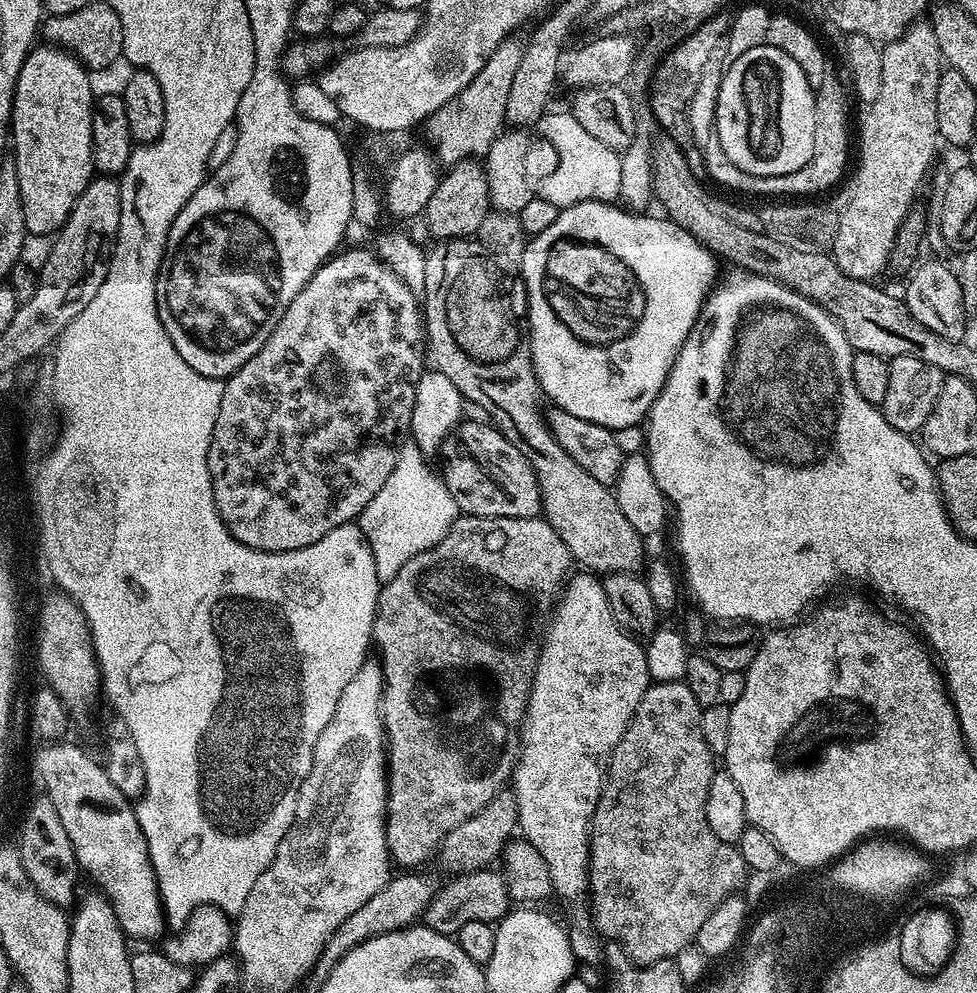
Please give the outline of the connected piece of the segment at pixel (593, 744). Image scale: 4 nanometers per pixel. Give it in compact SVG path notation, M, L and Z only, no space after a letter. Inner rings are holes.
M573 575L563 585L562 595L542 636L528 709L524 711L522 747L518 752L511 783L518 802L519 831L523 839L534 846L538 854L542 854L542 862L546 862L550 870L553 893L568 903L567 923L570 927L567 933L570 950L577 961L584 965L600 964L602 960L602 937L594 927L594 916L589 905L580 901L590 892L588 842L592 835L592 819L604 789L608 763L612 760L626 726L632 720L642 694L648 689L650 677L648 653L639 639L627 634L615 621L603 583L595 575L580 575L584 576Z

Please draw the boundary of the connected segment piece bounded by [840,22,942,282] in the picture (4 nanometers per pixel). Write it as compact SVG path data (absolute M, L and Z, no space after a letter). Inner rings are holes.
M917 22L911 24L910 27L902 33L898 39L887 41L880 48L880 53L882 54L882 90L878 93L878 98L870 105L867 105L866 111L868 113L864 116L864 121L860 124L860 162L855 165L854 170L860 174L860 180L856 180L856 200L852 200L852 208L848 208L848 216L844 216L844 224L840 224L840 230L844 230L846 226L852 226L854 222L850 220L858 220L860 218L860 244L856 242L856 246L860 246L860 258L856 254L856 272L854 274L848 275L850 278L855 280L866 280L869 282L875 281L876 275L885 267L889 267L890 259L892 257L892 248L896 244L896 235L898 230L902 226L902 222L908 217L909 212L913 209L914 204L912 204L912 199L916 196L916 191L920 188L920 183L925 183L926 177L929 175L930 169L933 167L934 162L932 159L936 156L936 144L938 145L938 137L936 131L938 130L938 78L942 71L942 57L940 51L938 50L938 37L934 35L934 30L932 29L931 23L928 22Z

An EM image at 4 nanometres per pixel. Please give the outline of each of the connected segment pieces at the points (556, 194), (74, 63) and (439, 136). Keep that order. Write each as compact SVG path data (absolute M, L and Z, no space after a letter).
M549 110L534 128L543 139L550 142L550 146L554 146L558 154L558 166L554 174L550 174L550 178L546 178L540 185L539 195L543 196L546 202L554 202L554 206L562 209L587 200L612 202L619 197L622 170L618 152L598 142L597 138L592 138L578 124L571 111Z
M55 46L33 47L22 62L12 99L10 148L18 170L24 231L29 237L60 231L82 190L94 178L92 166L92 106L89 69L70 52Z
M511 36L503 40L478 72L454 99L440 107L428 117L424 130L434 140L432 145L436 158L446 166L457 164L466 159L482 158L505 125L506 104L514 84L515 71L524 53L523 41Z

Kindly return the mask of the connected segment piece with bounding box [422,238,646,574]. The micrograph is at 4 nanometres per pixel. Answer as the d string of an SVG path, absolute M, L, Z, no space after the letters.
M465 238L449 240L435 245L437 248L426 255L426 286L422 293L422 311L424 313L424 331L426 348L435 371L446 374L454 386L464 395L469 405L477 404L485 412L487 419L504 437L530 462L540 487L540 506L543 519L566 542L573 561L581 564L581 569L592 574L614 572L639 573L645 567L645 537L630 526L626 514L618 510L613 489L607 484L598 482L591 474L586 474L554 438L548 423L542 415L540 400L542 393L536 380L536 371L530 350L528 333L528 295L524 279L511 263L505 262L492 249L481 244L479 239Z

